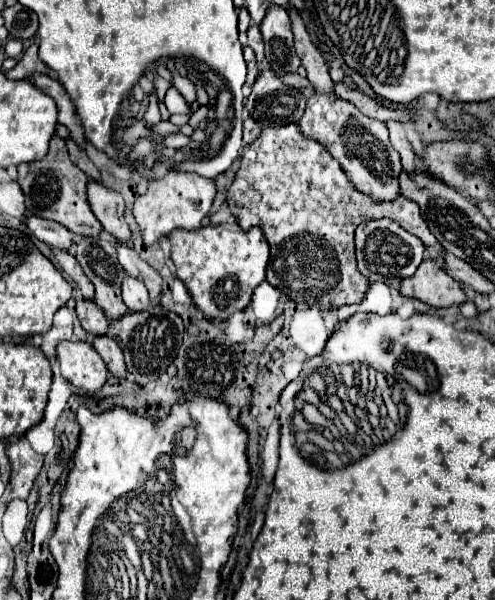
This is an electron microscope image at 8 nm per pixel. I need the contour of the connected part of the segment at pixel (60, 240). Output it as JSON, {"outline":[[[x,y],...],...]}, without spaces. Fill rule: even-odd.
{"outline":[[[30,215],[30,217],[26,217],[24,223],[40,241],[50,245],[52,249],[66,249],[66,251],[72,249],[74,233],[70,233],[66,227],[58,225],[56,221],[48,221],[48,219]]]}

